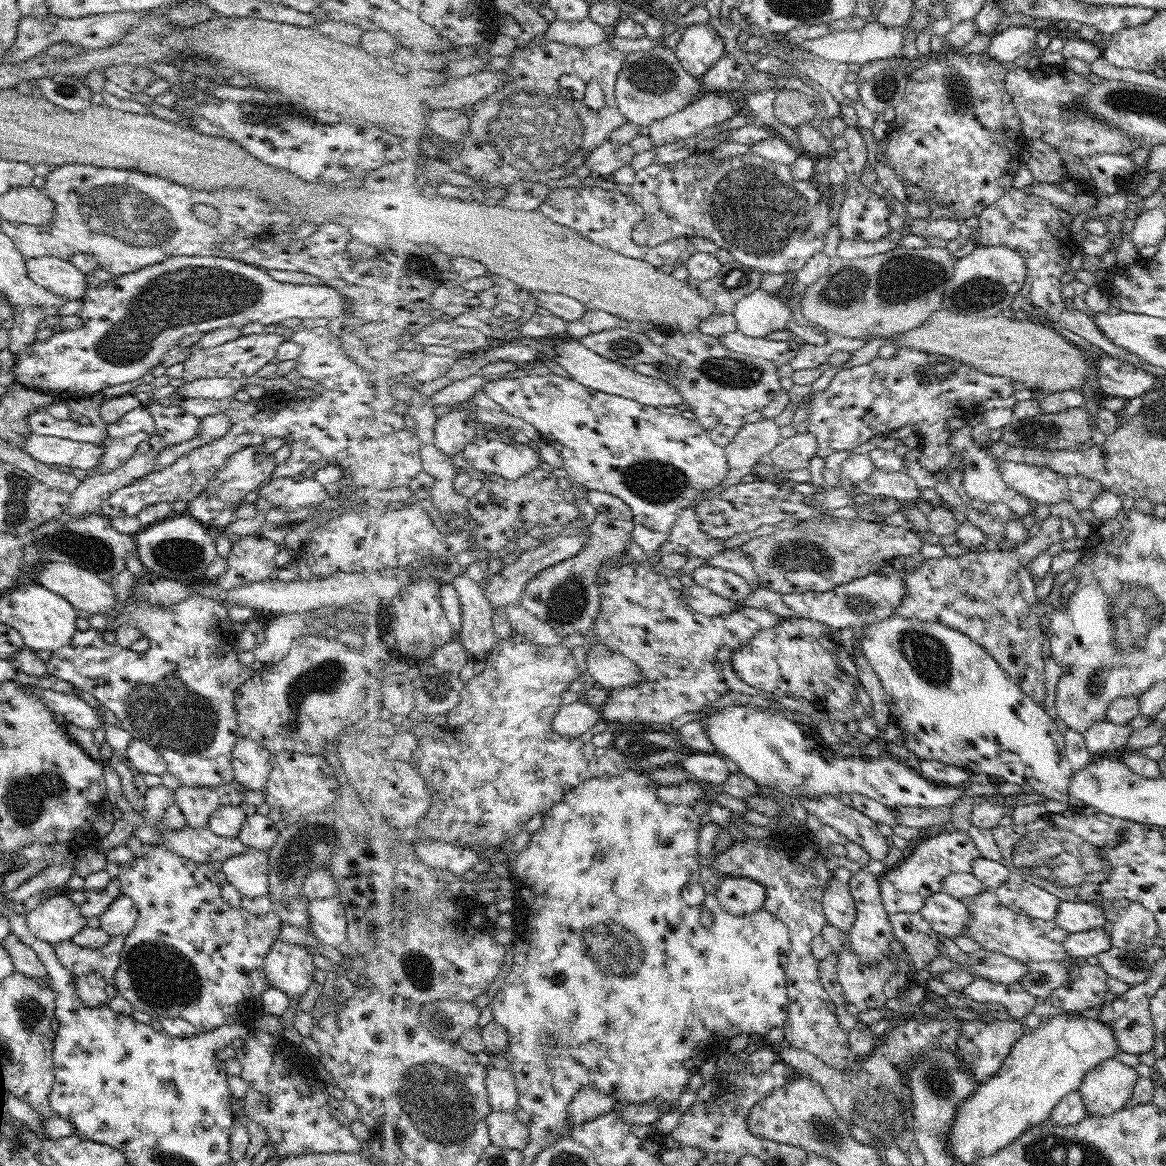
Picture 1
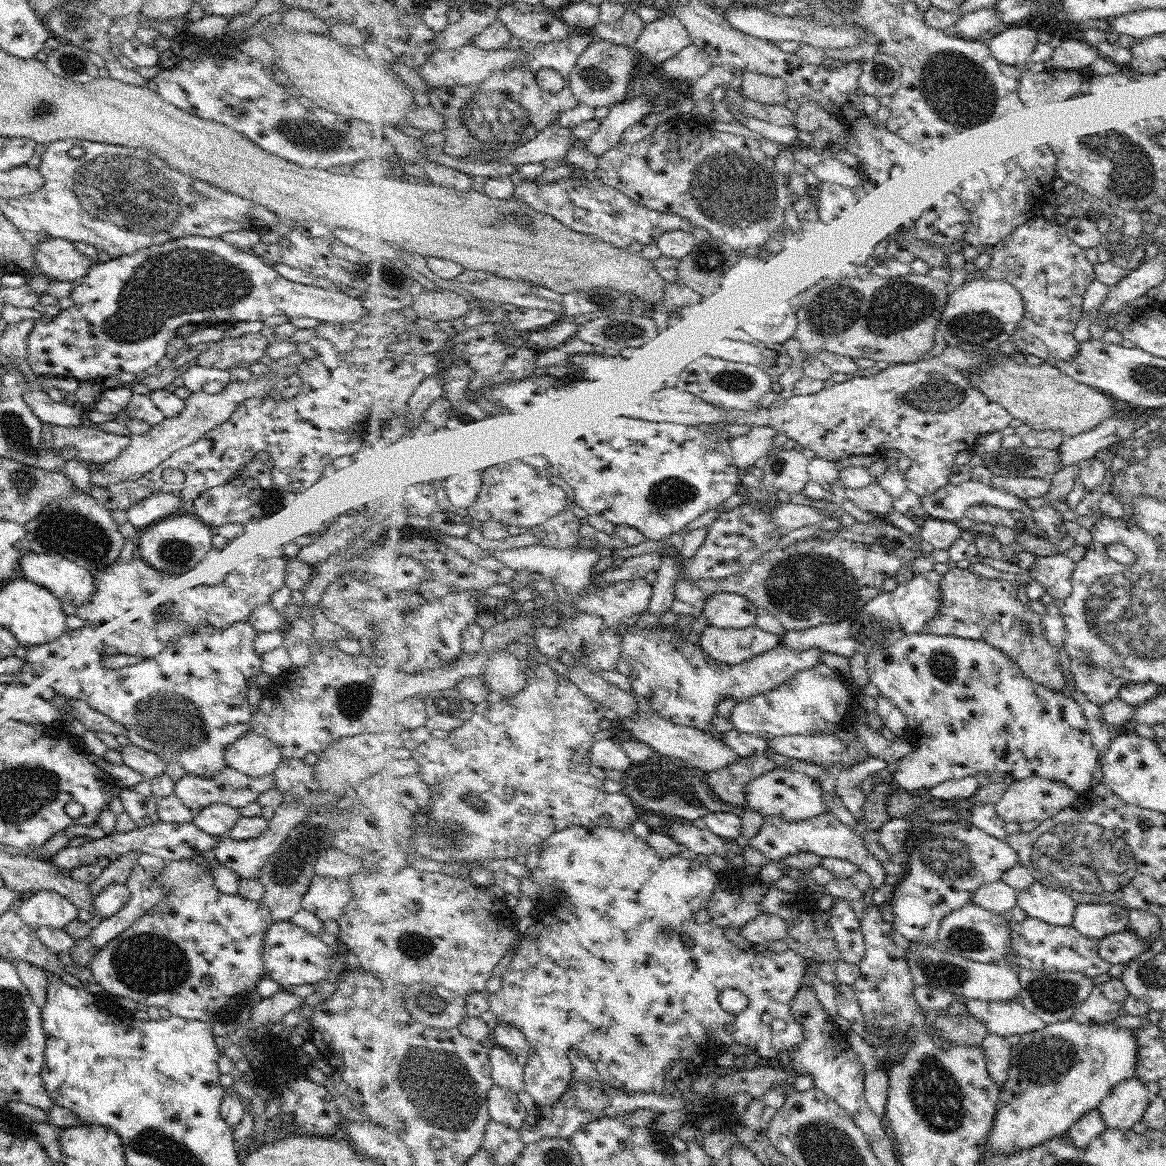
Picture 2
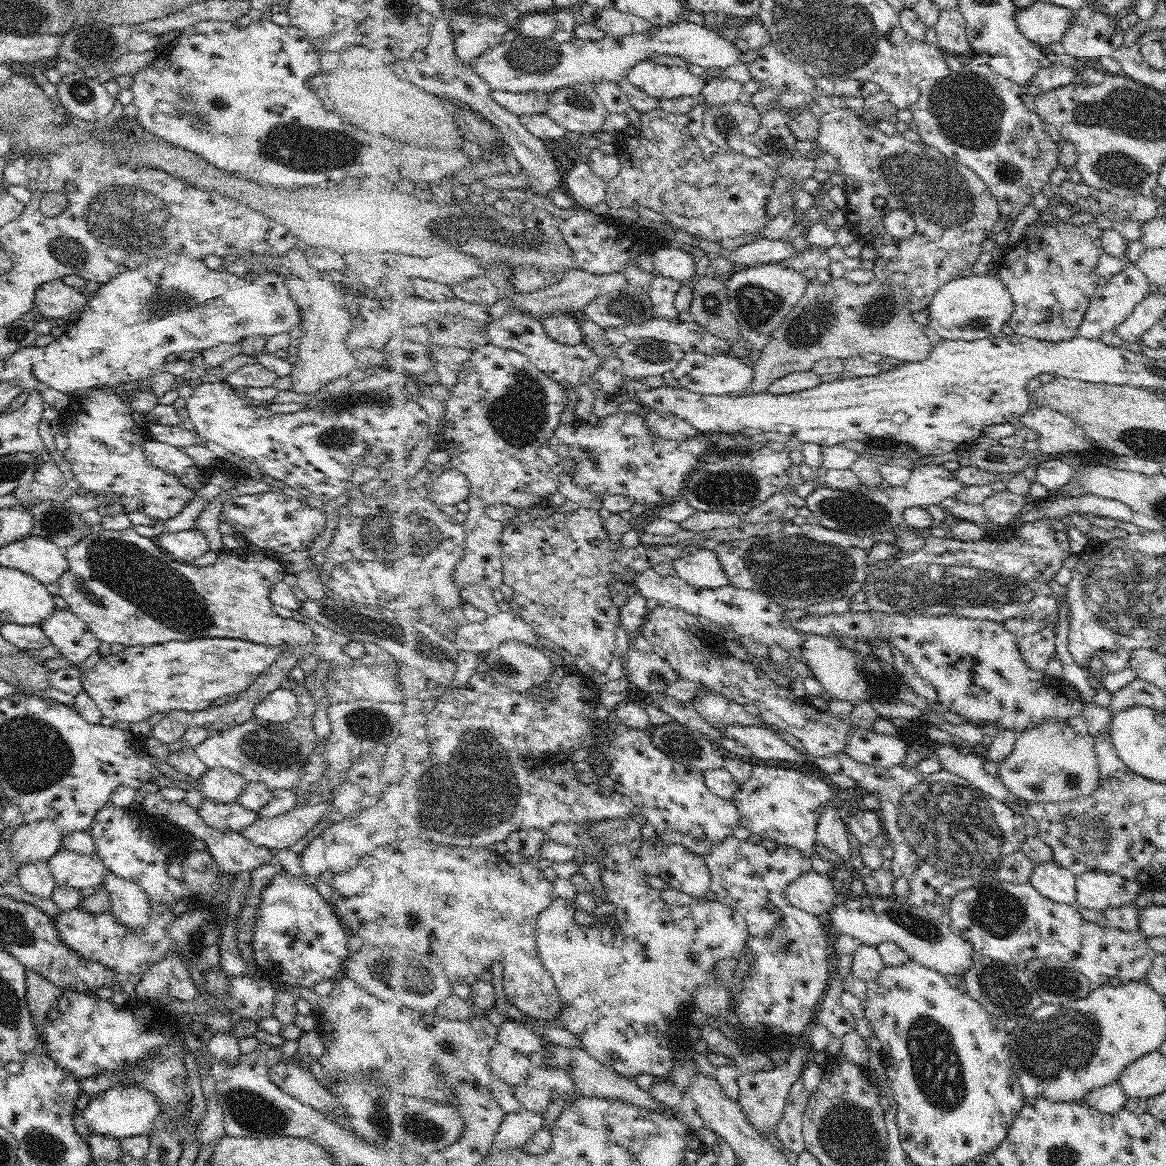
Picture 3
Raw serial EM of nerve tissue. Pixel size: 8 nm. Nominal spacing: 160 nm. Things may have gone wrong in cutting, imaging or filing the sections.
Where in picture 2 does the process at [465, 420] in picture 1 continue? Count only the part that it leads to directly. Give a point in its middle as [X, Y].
[464, 486]

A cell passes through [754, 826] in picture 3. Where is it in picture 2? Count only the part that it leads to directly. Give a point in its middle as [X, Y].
[826, 836]

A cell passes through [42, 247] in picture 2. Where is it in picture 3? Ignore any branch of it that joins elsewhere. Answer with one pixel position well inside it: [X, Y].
[52, 300]

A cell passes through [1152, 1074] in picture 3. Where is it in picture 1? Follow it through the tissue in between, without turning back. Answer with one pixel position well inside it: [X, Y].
[1111, 1085]

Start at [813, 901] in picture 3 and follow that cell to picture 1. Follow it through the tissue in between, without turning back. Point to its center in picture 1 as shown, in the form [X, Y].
[739, 896]

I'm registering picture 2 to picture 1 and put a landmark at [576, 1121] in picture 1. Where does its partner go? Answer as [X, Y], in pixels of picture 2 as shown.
[578, 1120]

